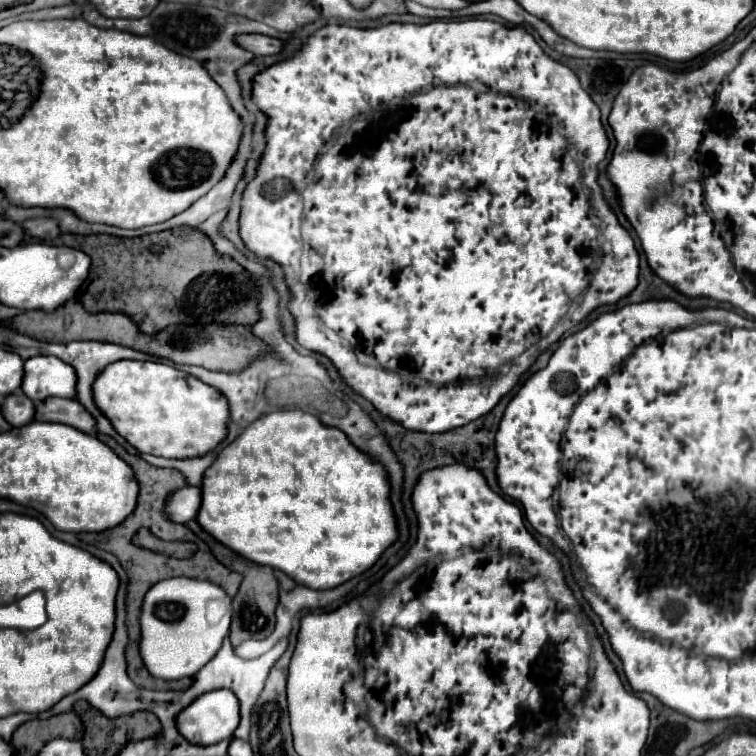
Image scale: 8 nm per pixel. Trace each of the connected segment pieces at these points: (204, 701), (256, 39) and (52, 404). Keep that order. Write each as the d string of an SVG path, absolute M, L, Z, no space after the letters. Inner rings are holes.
M228 689L206 693L202 699L196 699L192 705L188 705L188 709L184 709L178 715L178 731L182 731L182 735L194 745L216 745L220 741L232 739L234 731L238 729L238 723L240 723L240 701Z
M242 35L238 37L238 41L254 55L278 55L284 49L284 43L280 39L264 35Z
M46 399L36 405L36 419L48 423L64 423L84 433L96 433L96 421L76 399Z

